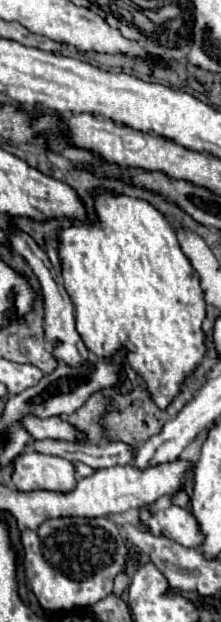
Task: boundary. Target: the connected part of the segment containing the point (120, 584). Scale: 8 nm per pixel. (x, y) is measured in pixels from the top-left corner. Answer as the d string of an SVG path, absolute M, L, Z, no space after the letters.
M120 571L114 579L114 595L116 597L122 597L122 593L126 591L126 587L130 585L130 577L126 575L126 571Z

